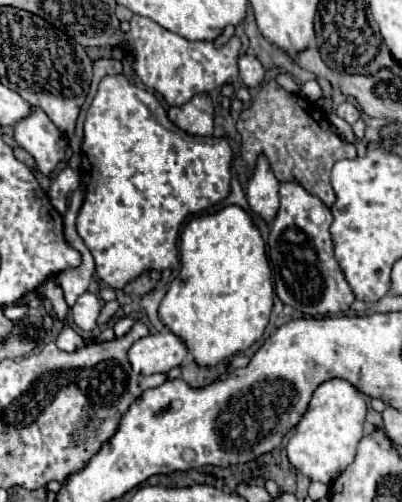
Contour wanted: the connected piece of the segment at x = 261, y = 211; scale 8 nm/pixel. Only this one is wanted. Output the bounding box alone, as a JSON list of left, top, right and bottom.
[247,154,279,222]

